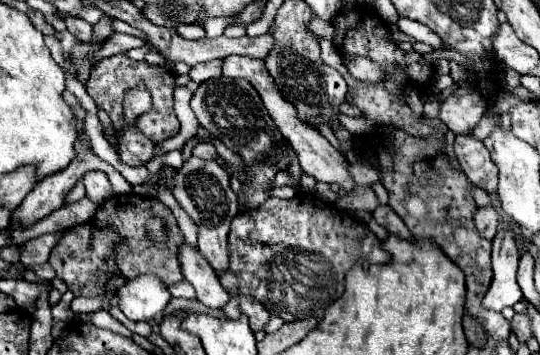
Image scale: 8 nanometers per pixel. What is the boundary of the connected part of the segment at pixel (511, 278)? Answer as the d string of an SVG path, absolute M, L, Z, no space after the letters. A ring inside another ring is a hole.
M507 224L493 238L493 282L483 298L483 306L501 312L505 306L523 300L521 288L515 280L519 262L519 248L515 230Z

